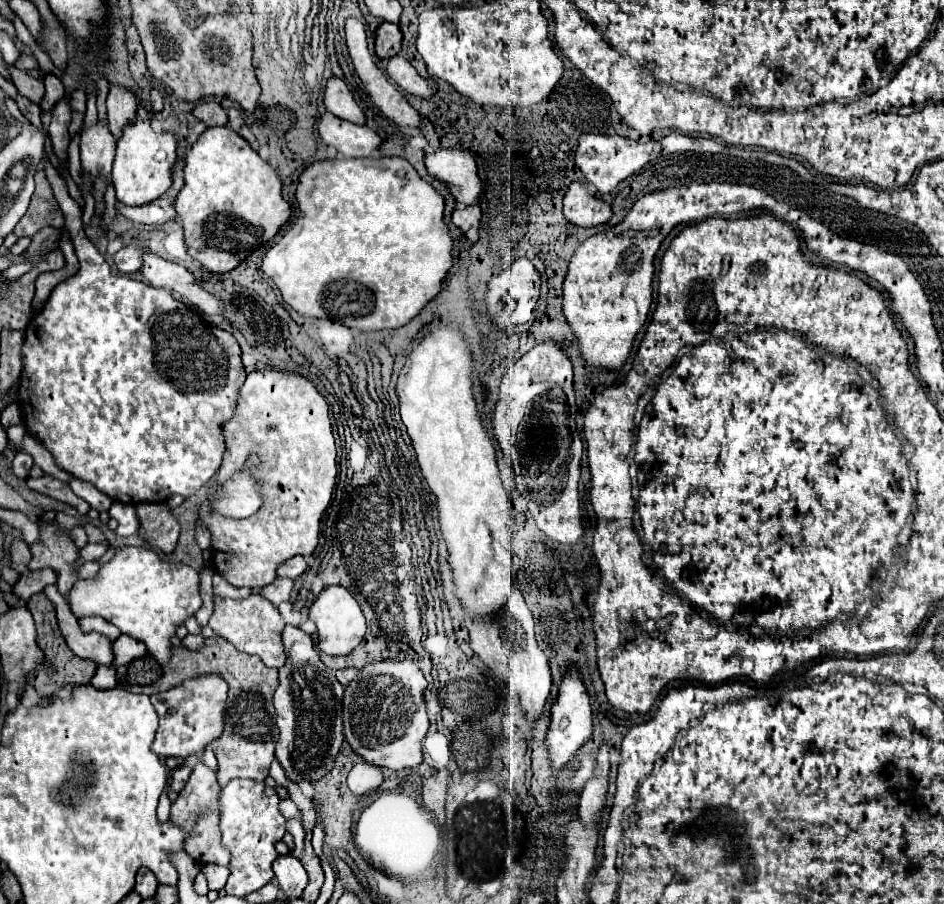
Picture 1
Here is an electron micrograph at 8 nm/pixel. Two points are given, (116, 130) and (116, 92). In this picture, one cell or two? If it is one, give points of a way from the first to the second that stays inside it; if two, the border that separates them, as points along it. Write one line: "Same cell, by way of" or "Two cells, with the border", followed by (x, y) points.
Same cell, by way of (120, 111)

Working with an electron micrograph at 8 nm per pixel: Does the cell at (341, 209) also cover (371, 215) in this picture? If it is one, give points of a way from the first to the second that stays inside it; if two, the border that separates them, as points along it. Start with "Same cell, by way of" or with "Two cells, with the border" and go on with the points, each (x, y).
Same cell, by way of (353, 220)

